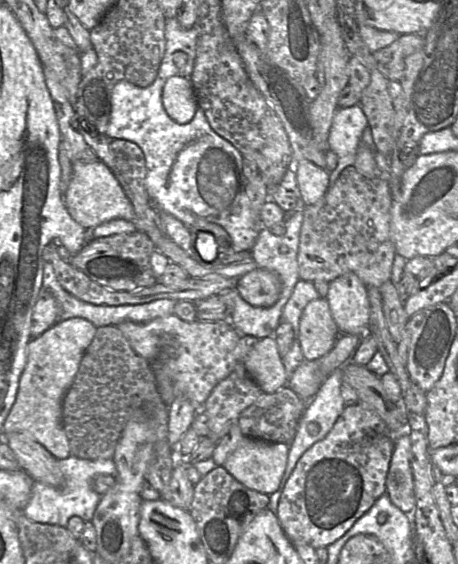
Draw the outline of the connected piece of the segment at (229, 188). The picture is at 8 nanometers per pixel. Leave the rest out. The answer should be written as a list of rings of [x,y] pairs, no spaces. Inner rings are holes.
[[[177,18],[164,22],[165,51],[157,76],[147,87],[136,86],[126,80],[117,82],[111,92],[111,115],[106,136],[109,139],[125,139],[137,144],[143,152],[146,164],[145,188],[156,209],[167,212],[187,227],[206,223],[222,226],[230,235],[235,252],[251,251],[263,227],[255,217],[245,191],[247,179],[243,173],[244,157],[228,140],[217,134],[210,126],[205,113],[198,107],[193,119],[187,124],[178,124],[166,113],[162,103],[162,90],[172,76],[189,78],[194,69],[197,55],[198,30],[183,28]],[[183,51],[188,55],[188,64],[181,72],[173,61],[173,54]]]

